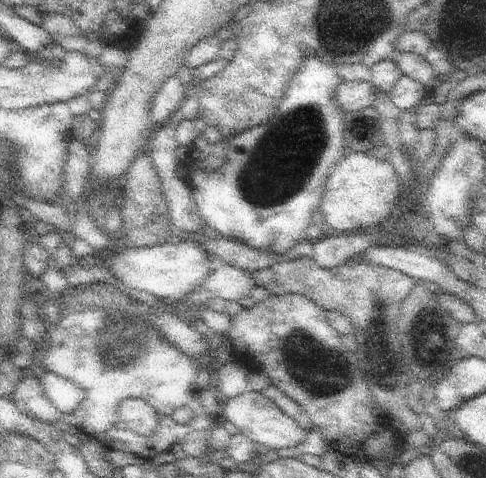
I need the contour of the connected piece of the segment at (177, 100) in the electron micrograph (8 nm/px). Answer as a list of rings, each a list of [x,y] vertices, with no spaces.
[[[180,75],[168,79],[156,93],[153,100],[151,115],[156,128],[163,127],[179,110],[186,98],[186,84]]]

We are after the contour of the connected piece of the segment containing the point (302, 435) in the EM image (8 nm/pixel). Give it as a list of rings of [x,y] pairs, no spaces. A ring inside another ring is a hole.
[[[250,388],[236,398],[225,398],[221,404],[219,416],[226,418],[240,429],[240,433],[247,436],[251,441],[259,442],[262,446],[280,450],[280,448],[290,448],[306,442],[308,430],[302,428],[296,419],[284,413],[278,405],[260,391]]]

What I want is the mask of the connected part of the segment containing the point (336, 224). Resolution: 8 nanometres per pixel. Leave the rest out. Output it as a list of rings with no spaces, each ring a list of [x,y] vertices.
[[[348,151],[328,177],[320,210],[324,213],[329,228],[354,233],[388,224],[393,210],[399,205],[401,183],[394,166],[374,153]]]

